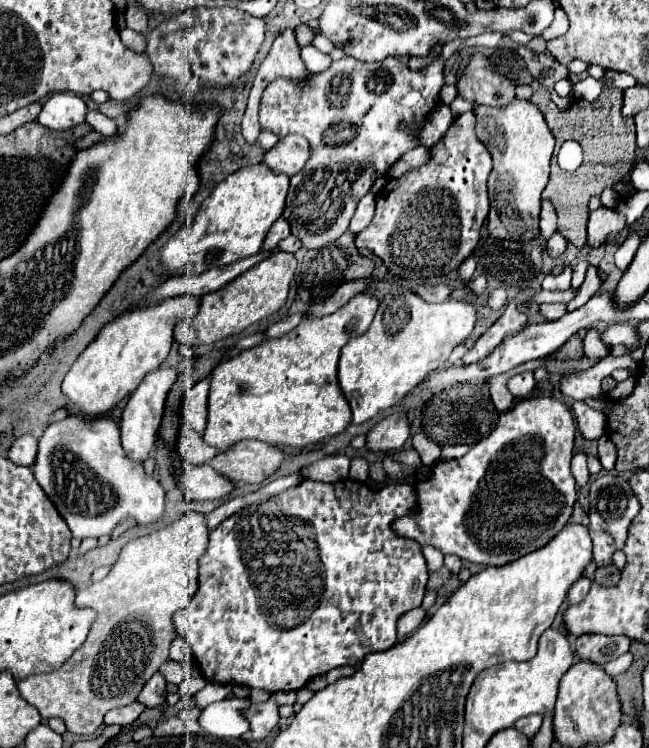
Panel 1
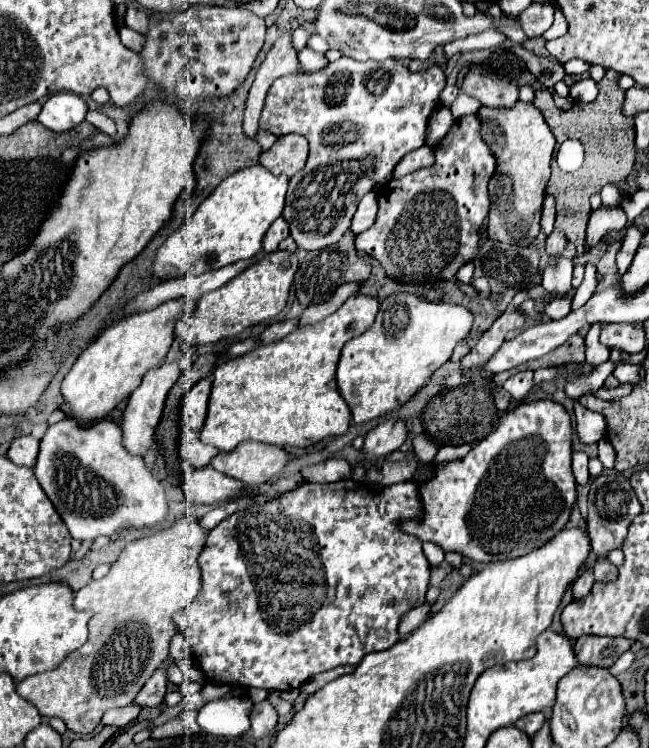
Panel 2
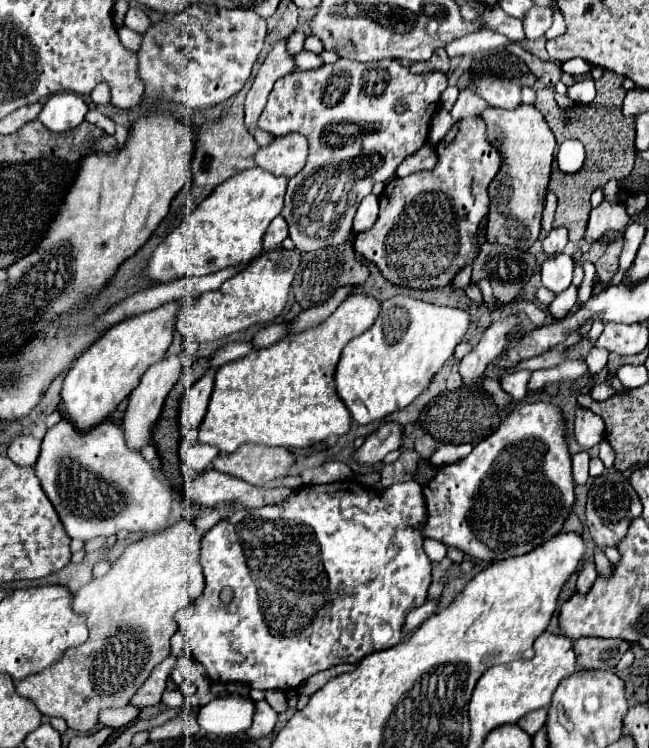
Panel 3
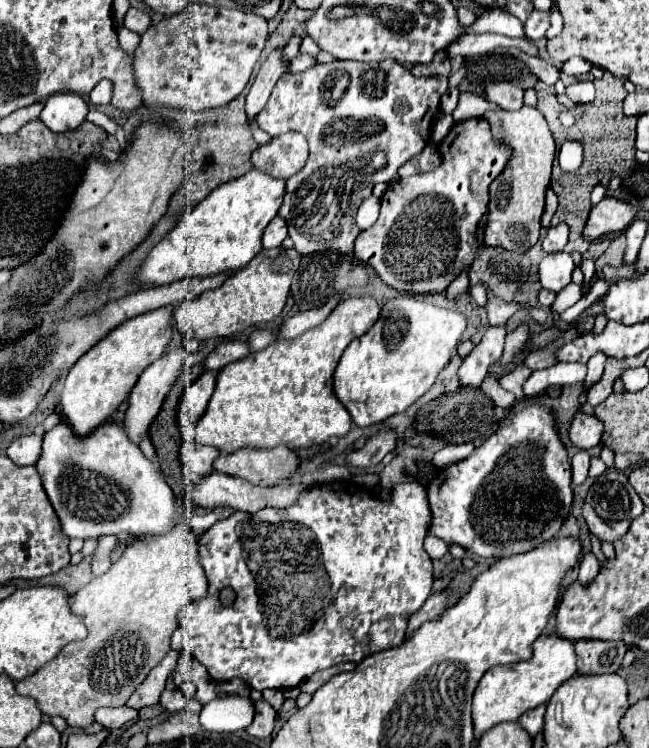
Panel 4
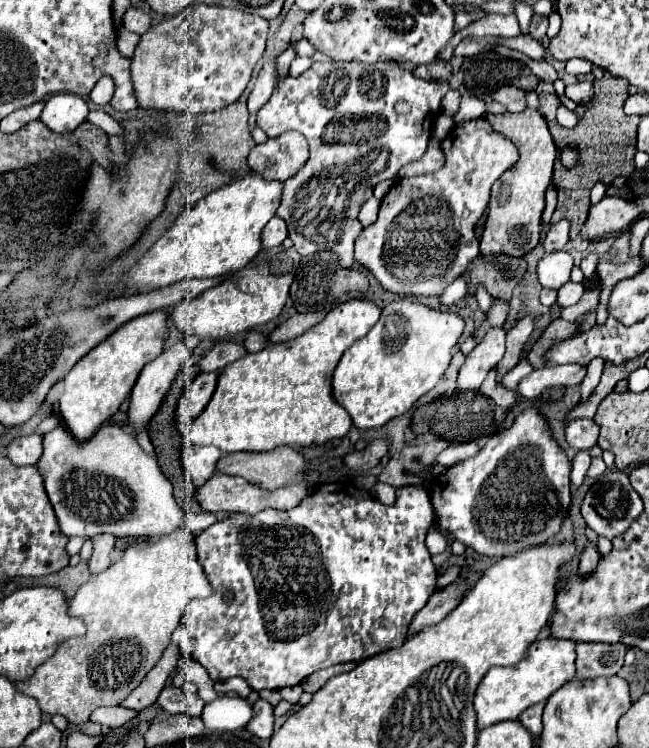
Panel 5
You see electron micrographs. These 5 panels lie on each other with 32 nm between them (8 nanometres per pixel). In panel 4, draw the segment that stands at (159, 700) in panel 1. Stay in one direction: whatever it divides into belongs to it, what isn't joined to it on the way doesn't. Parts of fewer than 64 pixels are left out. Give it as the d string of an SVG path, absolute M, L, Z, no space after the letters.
M170 650L166 654L166 658L156 668L152 668L152 672L148 674L148 678L140 684L140 688L136 688L134 696L128 700L126 706L132 706L132 708L140 710L144 706L158 704L160 694L162 694L162 690L166 686L166 680L172 674L172 670L176 668L176 662L178 662L178 654L174 650Z

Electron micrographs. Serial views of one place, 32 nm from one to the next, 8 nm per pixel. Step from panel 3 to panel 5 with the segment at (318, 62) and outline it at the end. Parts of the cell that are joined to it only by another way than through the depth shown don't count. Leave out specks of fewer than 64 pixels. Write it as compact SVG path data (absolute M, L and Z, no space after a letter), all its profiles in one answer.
M296 56L294 62L290 64L290 76L300 76L300 74L302 74L304 70L308 70L312 64L314 64L312 58L308 58L308 56Z

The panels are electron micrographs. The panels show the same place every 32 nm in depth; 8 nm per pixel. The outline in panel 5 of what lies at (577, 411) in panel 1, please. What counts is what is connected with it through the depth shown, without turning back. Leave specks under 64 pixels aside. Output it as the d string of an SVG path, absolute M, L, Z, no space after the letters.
M592 418L570 420L566 428L566 440L576 450L590 450L592 446L596 446L598 434L600 434L600 428Z

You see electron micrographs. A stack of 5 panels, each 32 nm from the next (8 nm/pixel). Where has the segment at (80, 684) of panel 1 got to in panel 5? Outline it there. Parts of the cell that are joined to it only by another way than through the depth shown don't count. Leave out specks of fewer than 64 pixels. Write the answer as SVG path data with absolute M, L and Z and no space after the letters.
M180 526L166 536L148 538L128 546L118 562L114 562L106 572L96 574L84 584L76 596L70 600L70 616L78 616L86 624L86 636L72 638L56 650L52 658L40 666L30 680L16 682L16 690L38 700L40 710L54 716L62 714L70 724L90 722L92 710L100 706L120 706L124 698L144 680L144 676L156 666L162 652L170 644L172 632L180 624L184 608L194 598L206 598L212 594L212 586L198 564L194 534Z

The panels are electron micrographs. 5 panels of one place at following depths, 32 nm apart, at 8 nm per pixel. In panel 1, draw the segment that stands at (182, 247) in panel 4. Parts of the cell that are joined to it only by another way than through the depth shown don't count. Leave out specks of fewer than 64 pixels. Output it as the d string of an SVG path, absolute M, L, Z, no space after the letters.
M266 164L246 166L230 174L202 202L194 220L166 242L160 252L160 270L170 276L202 274L212 266L226 266L258 254L270 226L284 212L288 184L288 176L272 172Z

